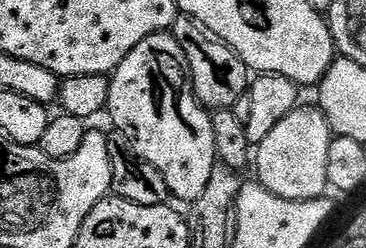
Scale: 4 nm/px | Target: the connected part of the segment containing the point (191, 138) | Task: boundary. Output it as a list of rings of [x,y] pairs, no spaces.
[[[161,33],[146,37],[142,45],[138,45],[112,72],[108,80],[108,105],[106,115],[112,118],[119,134],[127,139],[132,150],[141,155],[158,173],[162,173],[162,181],[166,181],[168,194],[173,200],[181,199],[188,205],[195,204],[209,184],[210,175],[218,162],[212,116],[196,99],[192,87],[192,73],[188,68],[186,53],[182,53],[182,45],[170,33]]]

